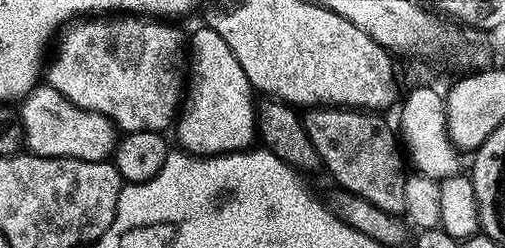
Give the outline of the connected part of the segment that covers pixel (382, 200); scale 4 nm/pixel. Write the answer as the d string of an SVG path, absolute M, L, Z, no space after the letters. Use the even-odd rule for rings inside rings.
M320 105L306 109L303 114L307 136L311 136L311 144L315 144L321 166L329 169L333 182L347 192L369 201L375 208L401 216L405 214L407 162L394 127L389 127L381 118L384 117L377 112L344 106Z

